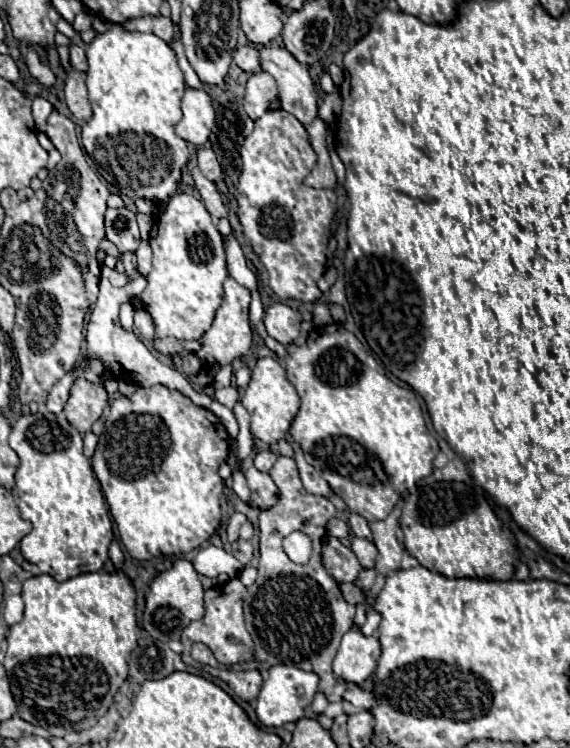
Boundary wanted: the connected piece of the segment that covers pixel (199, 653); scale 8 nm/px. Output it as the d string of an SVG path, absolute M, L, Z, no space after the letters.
M194 644L192 646L192 658L200 664L208 664L212 668L218 668L220 664L214 660L214 656L210 656L210 648L206 648L204 644Z

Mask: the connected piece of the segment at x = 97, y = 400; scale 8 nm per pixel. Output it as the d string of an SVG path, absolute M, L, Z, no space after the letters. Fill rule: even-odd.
M78 376L74 388L70 390L70 398L64 406L64 414L68 422L78 428L80 434L86 434L92 424L102 416L104 406L108 404L108 394L104 386L90 384L84 376Z

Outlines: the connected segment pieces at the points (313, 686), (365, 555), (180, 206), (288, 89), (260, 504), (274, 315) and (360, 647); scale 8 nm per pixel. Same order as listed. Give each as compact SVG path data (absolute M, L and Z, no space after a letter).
M274 666L268 670L268 676L258 694L256 716L260 724L268 728L278 728L288 722L296 722L310 712L310 704L316 692L318 692L318 676L314 676L314 672L302 672L300 668L290 666Z
M354 536L354 538L352 538L352 550L354 550L354 554L358 556L358 560L360 560L360 564L362 564L364 568L372 568L372 566L374 566L374 556L376 556L376 552L374 552L374 544L372 544L370 540Z
M178 192L170 198L164 214L150 230L150 246L154 252L148 286L142 302L154 318L156 338L174 336L182 340L200 340L212 326L214 314L224 300L224 280L228 276L222 234L214 226L208 210L190 194Z
M258 48L262 68L274 76L278 84L278 96L282 108L294 114L304 126L310 126L318 116L316 100L318 94L314 90L314 82L308 74L308 68L300 64L286 48Z
M252 466L244 472L244 476L246 476L248 488L252 492L252 506L254 508L266 510L278 502L278 486L274 484L274 480L268 474L264 474Z
M272 304L264 314L266 332L280 344L290 344L300 334L300 314L286 304Z
M352 628L342 638L342 644L334 658L332 664L334 678L346 684L362 686L374 674L378 656L380 656L378 638L376 636L366 638L360 634L360 628Z

